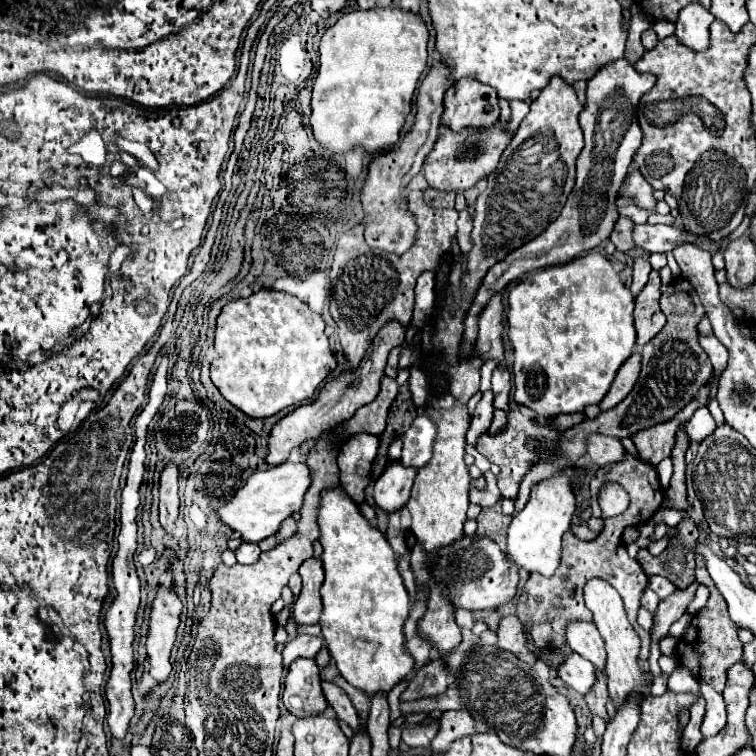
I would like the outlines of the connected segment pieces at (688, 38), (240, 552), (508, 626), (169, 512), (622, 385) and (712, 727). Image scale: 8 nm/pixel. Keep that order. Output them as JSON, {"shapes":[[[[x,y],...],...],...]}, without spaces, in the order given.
{"shapes":[[[[690,3],[686,5],[680,13],[678,13],[678,21],[676,21],[676,37],[696,49],[702,51],[708,47],[708,27],[716,17],[712,17],[712,13],[708,9],[704,9],[700,3]]],[[[242,543],[238,549],[236,549],[236,559],[240,565],[252,565],[260,559],[260,547],[256,543]]],[[[516,615],[502,617],[500,629],[498,629],[498,647],[512,651],[518,659],[522,659],[530,665],[534,665],[538,661],[538,657],[528,649],[522,623],[520,623],[520,619],[516,619]]],[[[170,461],[160,475],[160,523],[172,533],[178,517],[178,467]]],[[[632,353],[628,357],[628,361],[620,367],[616,379],[612,381],[612,387],[610,387],[608,395],[600,403],[602,411],[612,409],[614,405],[618,405],[632,391],[636,379],[638,379],[638,373],[640,373],[640,361],[642,361],[642,355],[640,353]]],[[[700,683],[700,693],[702,693],[704,701],[706,701],[706,715],[704,715],[700,731],[702,731],[704,737],[712,737],[726,723],[724,699],[722,699],[722,693],[718,693],[714,687],[708,687],[708,683]]]]}

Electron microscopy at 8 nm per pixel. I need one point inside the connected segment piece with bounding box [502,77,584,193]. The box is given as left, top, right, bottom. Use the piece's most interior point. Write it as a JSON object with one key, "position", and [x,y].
{"position":[557,109]}

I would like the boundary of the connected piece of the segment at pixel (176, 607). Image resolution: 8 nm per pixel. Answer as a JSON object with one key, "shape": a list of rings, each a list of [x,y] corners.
{"shape":[[[158,585],[156,597],[152,601],[152,613],[148,623],[146,651],[150,657],[150,673],[160,683],[170,675],[170,651],[176,641],[176,629],[180,621],[182,603],[174,589],[164,589]]]}

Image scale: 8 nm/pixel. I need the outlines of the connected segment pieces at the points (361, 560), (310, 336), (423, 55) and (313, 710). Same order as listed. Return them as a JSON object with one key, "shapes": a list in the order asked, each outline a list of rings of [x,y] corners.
{"shapes":[[[[342,485],[334,489],[324,489],[324,495],[320,495],[320,511],[316,521],[320,529],[320,545],[324,549],[322,563],[326,571],[326,579],[320,589],[324,607],[320,615],[322,637],[328,645],[332,659],[336,661],[336,667],[350,685],[366,691],[368,695],[374,695],[378,691],[388,693],[398,681],[402,681],[412,671],[414,663],[404,653],[402,627],[410,613],[410,599],[396,569],[396,555],[386,535],[370,525],[370,521],[362,515],[358,503],[342,489]]],[[[260,289],[246,299],[236,299],[224,305],[216,323],[214,349],[216,357],[210,365],[212,383],[226,401],[254,419],[272,417],[290,405],[312,399],[318,385],[330,375],[330,371],[336,369],[336,359],[330,351],[320,315],[310,311],[298,297],[274,289]]],[[[376,7],[368,11],[344,13],[326,29],[320,41],[320,67],[312,89],[312,131],[322,147],[332,153],[344,153],[350,147],[364,147],[374,153],[394,145],[400,129],[410,113],[412,97],[428,59],[428,27],[426,21],[412,11],[400,7]]],[[[298,659],[290,665],[282,701],[296,717],[322,715],[326,711],[328,703],[322,695],[318,665],[312,659]]]]}

